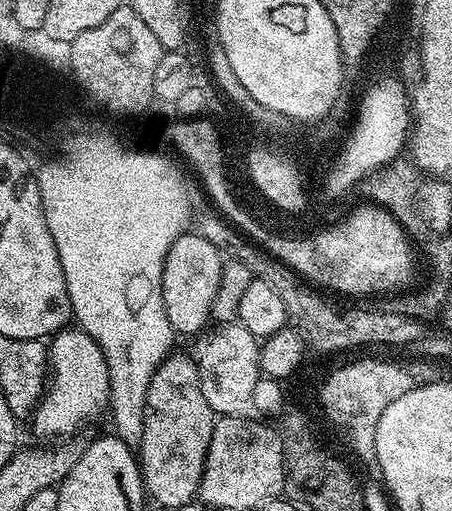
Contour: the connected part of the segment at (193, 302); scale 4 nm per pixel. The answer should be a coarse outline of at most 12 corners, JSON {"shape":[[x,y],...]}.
{"shape":[[188,232],[163,264],[176,334],[211,321],[224,254]]}

